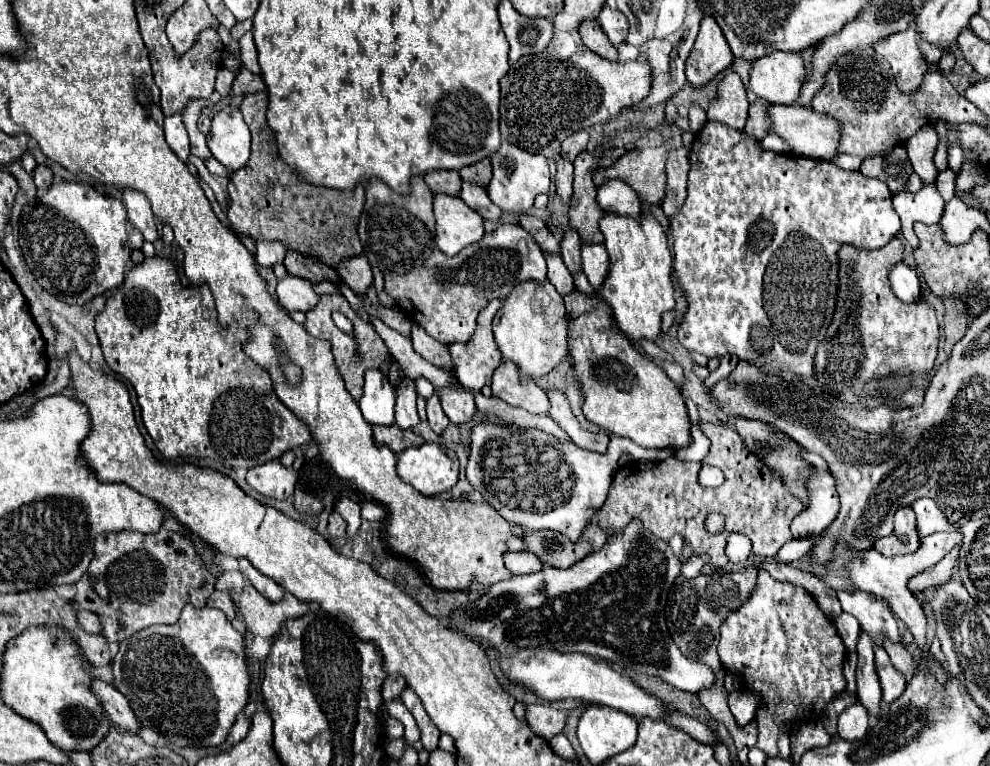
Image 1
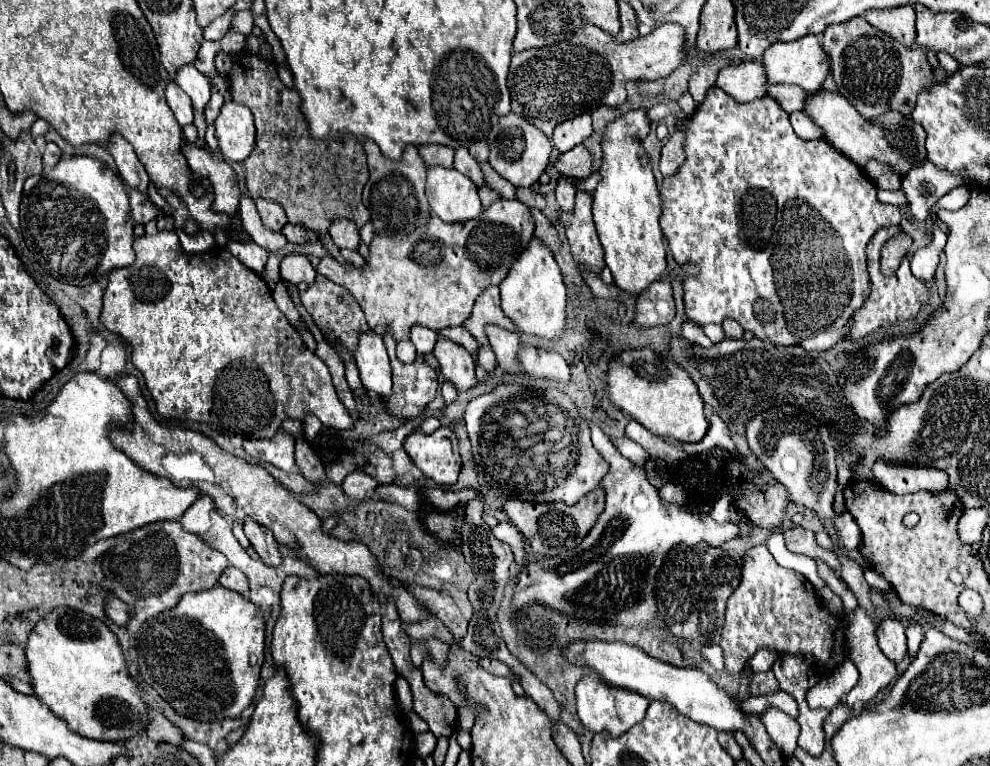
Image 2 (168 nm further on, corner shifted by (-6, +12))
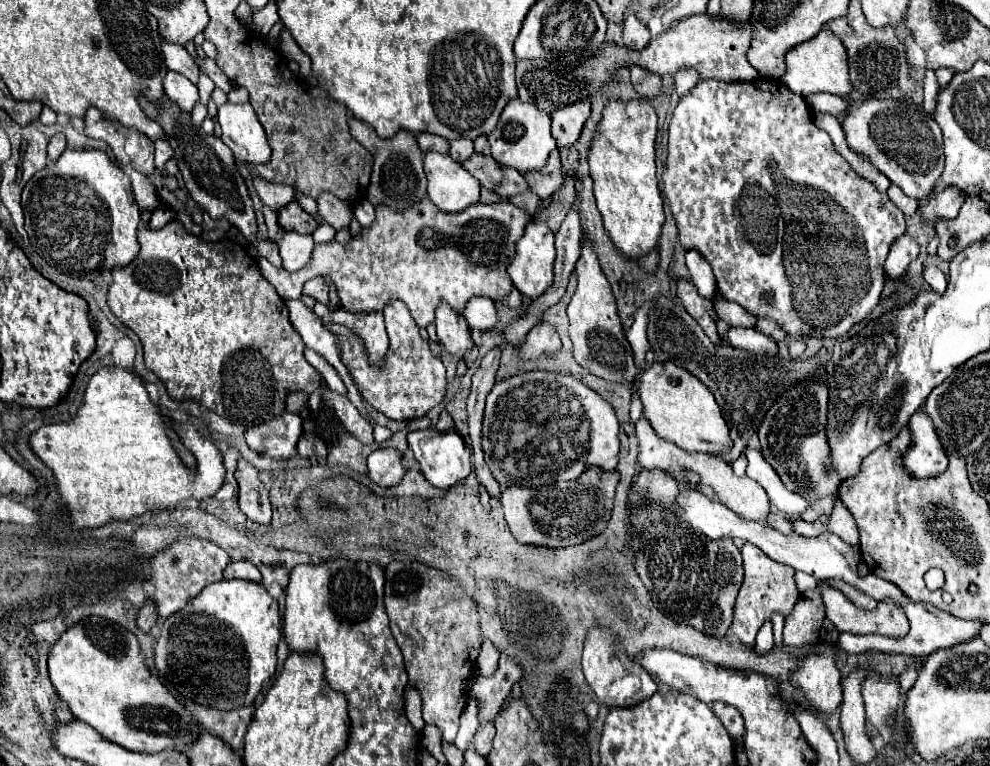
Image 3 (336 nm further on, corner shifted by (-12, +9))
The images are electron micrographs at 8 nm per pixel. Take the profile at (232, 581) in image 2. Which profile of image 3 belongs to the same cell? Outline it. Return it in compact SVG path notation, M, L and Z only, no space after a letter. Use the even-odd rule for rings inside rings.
M238 560L238 562L230 562L224 570L224 578L232 580L232 578L244 578L244 580L252 580L252 582L260 582L260 570L248 562L248 560Z

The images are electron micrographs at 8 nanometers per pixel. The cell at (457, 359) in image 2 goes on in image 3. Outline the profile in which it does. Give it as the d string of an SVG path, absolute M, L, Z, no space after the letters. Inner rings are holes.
M440 302L436 310L436 334L438 334L438 342L448 352L460 358L466 358L468 350L474 346L466 318L456 314L446 302Z

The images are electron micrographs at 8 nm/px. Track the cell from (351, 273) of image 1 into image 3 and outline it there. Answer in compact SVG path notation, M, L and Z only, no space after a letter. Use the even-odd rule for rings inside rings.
M322 192L318 198L318 214L324 222L328 222L334 230L346 228L350 224L352 218L352 208L350 204L342 202L338 196L330 194L330 192Z

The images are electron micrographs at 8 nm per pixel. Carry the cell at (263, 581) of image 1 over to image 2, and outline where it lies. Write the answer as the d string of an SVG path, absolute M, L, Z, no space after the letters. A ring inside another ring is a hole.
M248 519L248 523L244 523L244 533L246 533L252 549L258 553L258 557L268 567L278 567L282 563L282 555L280 555L270 531L264 531L264 527L260 527L258 523L252 523L252 519Z

